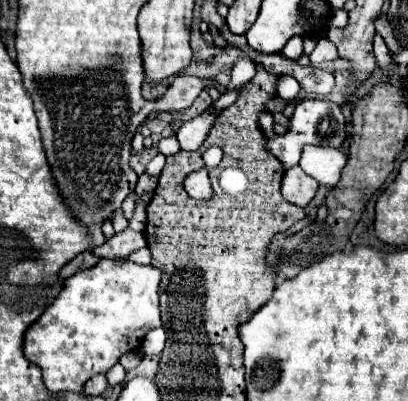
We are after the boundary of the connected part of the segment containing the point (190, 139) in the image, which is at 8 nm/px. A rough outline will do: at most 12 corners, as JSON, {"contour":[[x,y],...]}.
{"contour":[[210,107],[178,129],[180,149],[196,151],[220,109]]}

